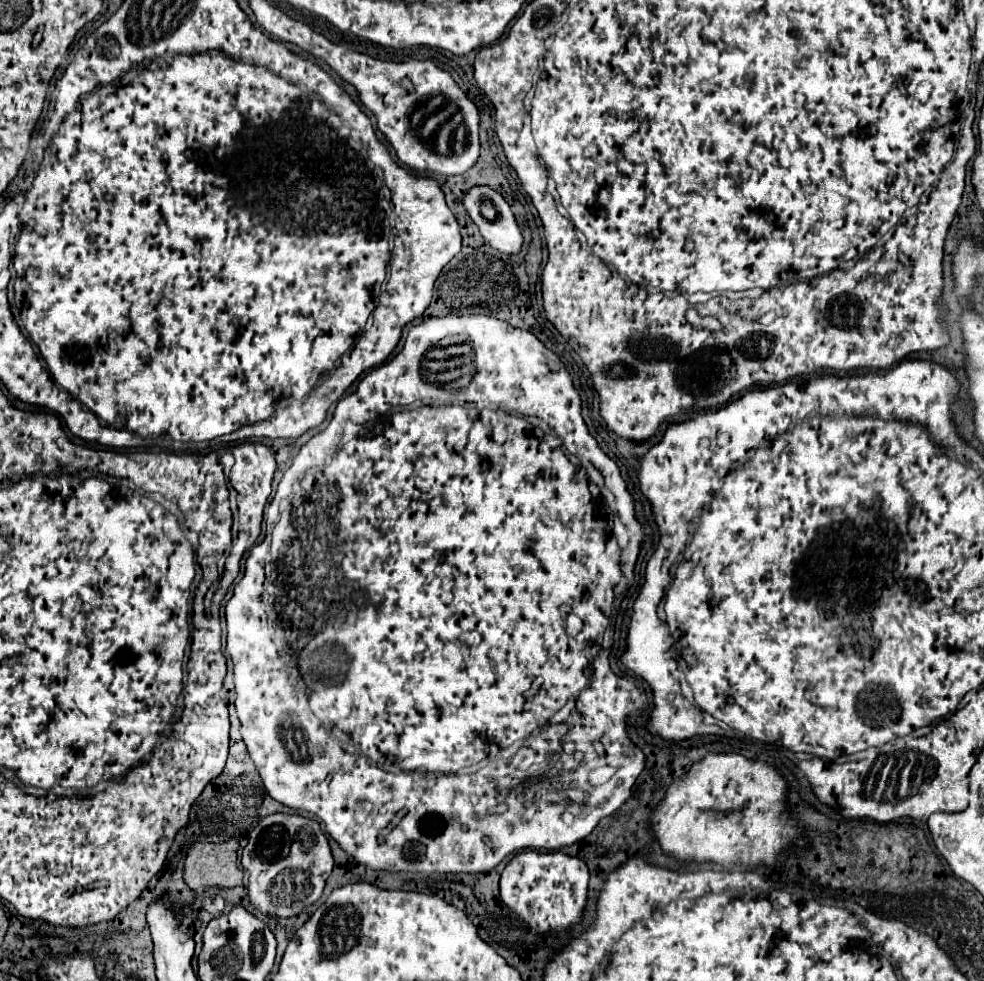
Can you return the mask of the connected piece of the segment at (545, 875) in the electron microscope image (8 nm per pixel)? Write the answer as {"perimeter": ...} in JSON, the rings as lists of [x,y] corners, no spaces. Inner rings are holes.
{"perimeter":[[[523,851],[515,855],[501,873],[499,887],[503,903],[517,913],[535,935],[559,935],[583,919],[589,893],[589,869],[581,859],[559,851]]]}

